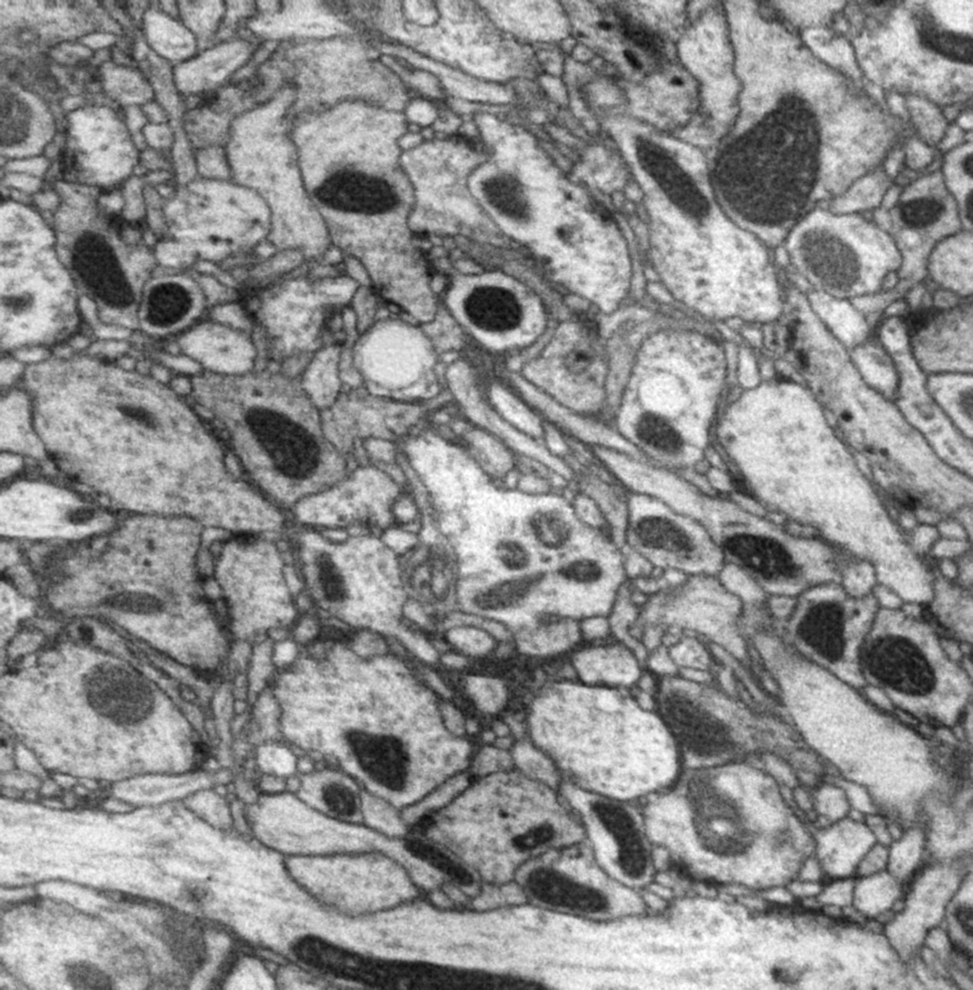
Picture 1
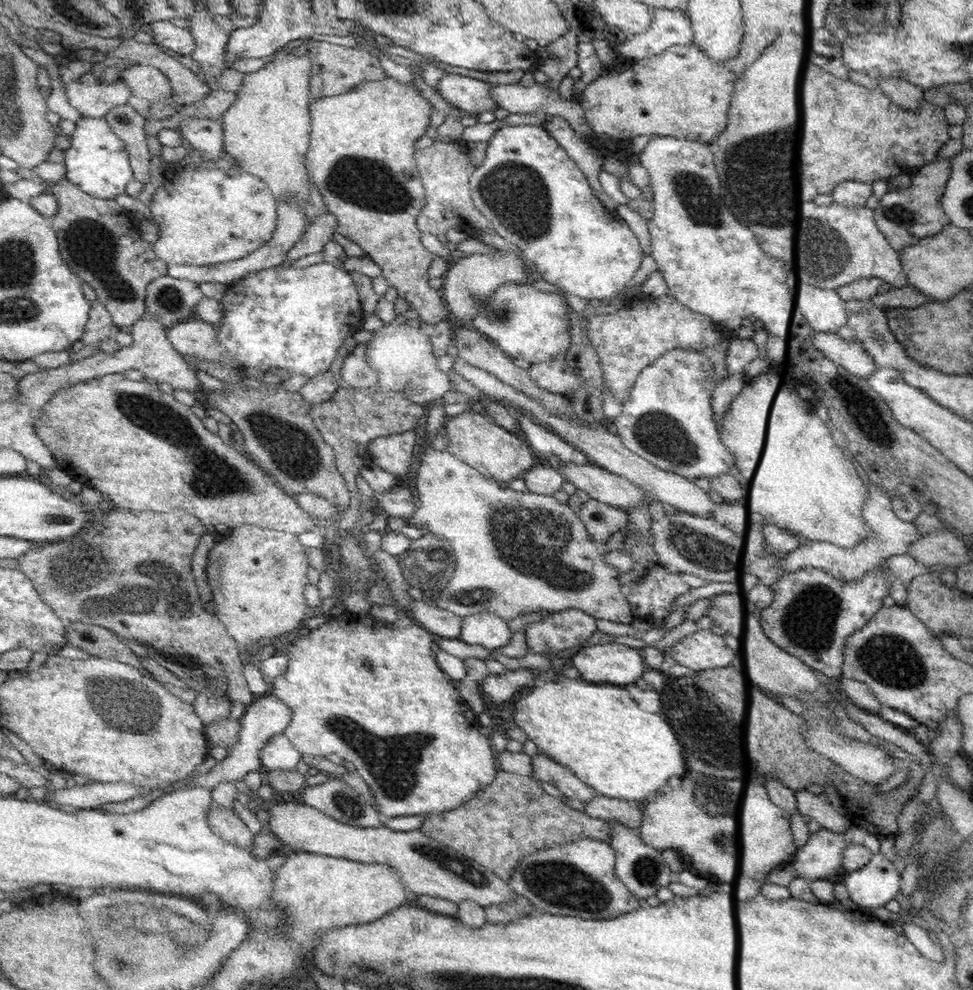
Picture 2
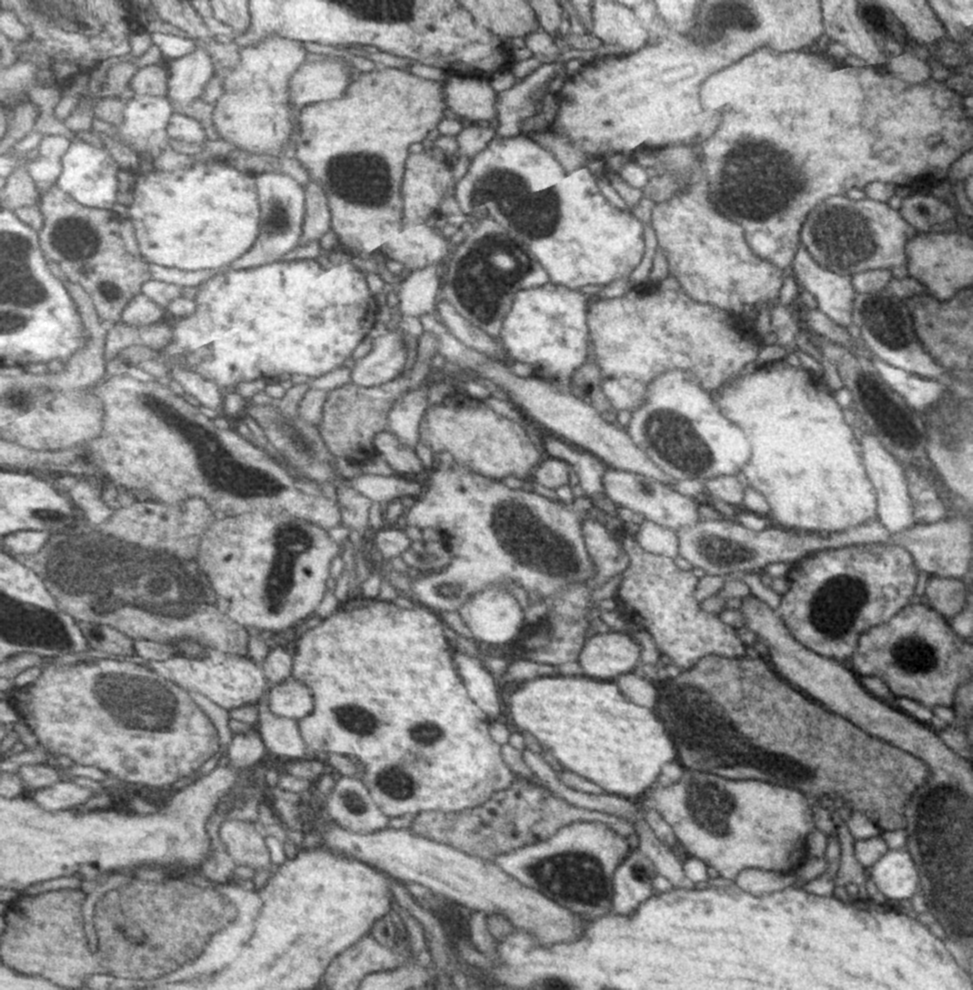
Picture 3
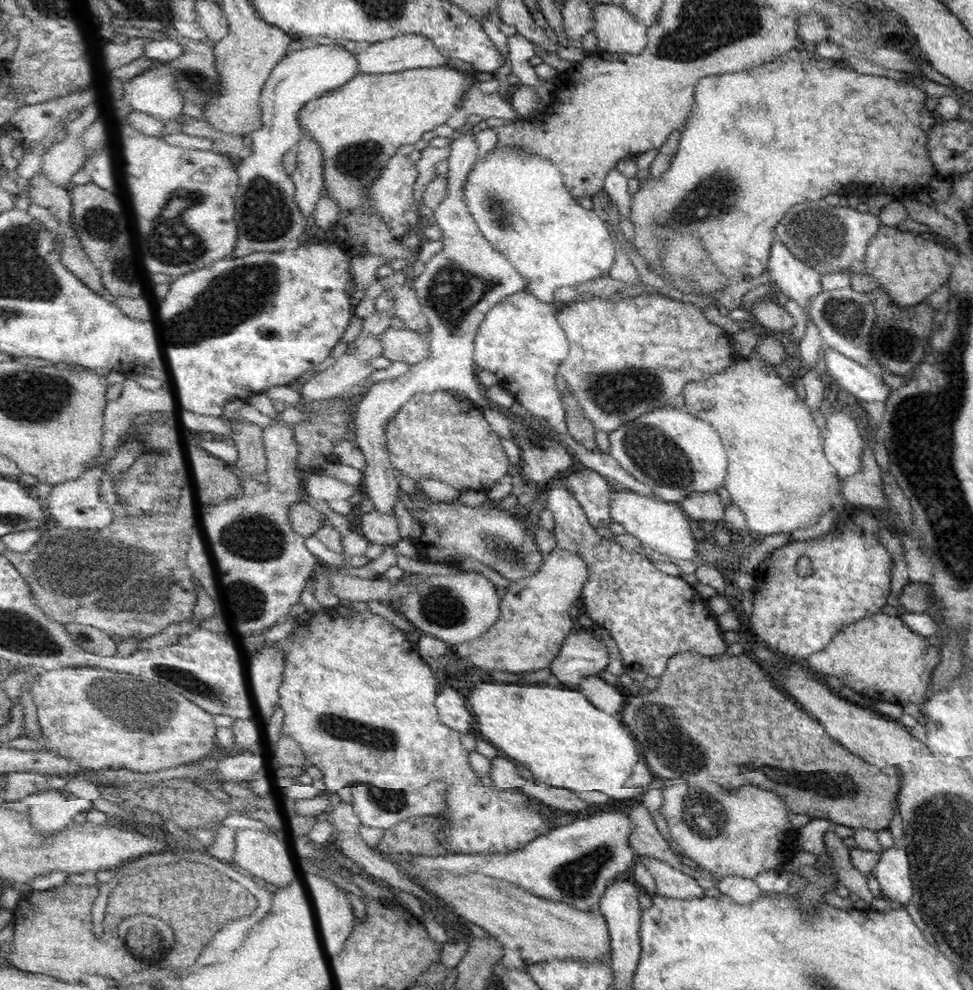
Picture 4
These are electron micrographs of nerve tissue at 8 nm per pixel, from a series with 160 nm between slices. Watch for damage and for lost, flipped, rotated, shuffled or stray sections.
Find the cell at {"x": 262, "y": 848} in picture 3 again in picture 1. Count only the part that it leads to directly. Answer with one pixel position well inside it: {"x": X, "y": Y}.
{"x": 214, "y": 808}

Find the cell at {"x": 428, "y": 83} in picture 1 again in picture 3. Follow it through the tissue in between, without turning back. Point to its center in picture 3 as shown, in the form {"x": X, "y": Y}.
{"x": 471, "y": 97}

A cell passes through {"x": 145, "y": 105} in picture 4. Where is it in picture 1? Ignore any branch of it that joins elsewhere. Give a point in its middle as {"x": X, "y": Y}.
{"x": 202, "y": 2}

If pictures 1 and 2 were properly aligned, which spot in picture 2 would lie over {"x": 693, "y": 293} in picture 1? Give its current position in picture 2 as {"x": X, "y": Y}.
{"x": 699, "y": 293}

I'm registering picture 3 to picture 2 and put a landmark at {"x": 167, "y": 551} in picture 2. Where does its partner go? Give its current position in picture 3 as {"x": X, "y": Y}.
{"x": 175, "y": 547}

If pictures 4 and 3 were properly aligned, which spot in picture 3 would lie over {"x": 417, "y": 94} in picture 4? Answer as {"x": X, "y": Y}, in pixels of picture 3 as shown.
{"x": 426, "y": 96}

